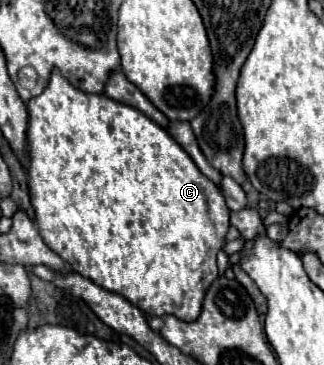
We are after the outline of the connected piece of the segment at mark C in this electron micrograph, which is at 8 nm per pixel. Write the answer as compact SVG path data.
M56 69L52 71L48 87L38 97L32 97L28 101L28 113L30 113L28 185L30 185L30 199L32 199L32 207L34 207L34 215L36 215L36 225L40 229L44 243L54 253L58 253L72 267L72 271L80 273L82 277L90 279L92 283L100 285L106 291L122 295L148 317L174 315L182 321L196 321L202 311L204 295L206 295L208 287L212 285L212 281L218 277L216 253L224 247L224 239L226 239L226 233L230 227L230 209L228 209L220 189L200 173L200 169L190 159L190 155L168 135L166 129L152 123L152 119L148 119L144 113L136 111L130 105L118 103L106 95L90 95L90 93L82 93L82 91L74 89Z

